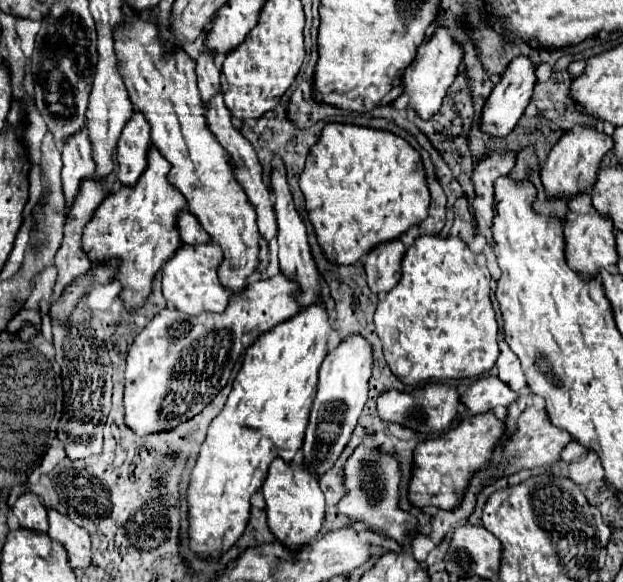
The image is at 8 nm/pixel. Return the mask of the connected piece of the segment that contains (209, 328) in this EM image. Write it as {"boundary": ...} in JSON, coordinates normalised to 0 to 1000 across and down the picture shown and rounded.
{"boundary":[[[446,469],[443,476],[398,486],[395,500],[372,507],[363,534],[350,541],[327,538],[327,541],[305,545],[299,538],[289,538],[286,531],[270,531],[270,527],[260,531],[228,565],[228,572],[215,582],[205,603],[202,651],[199,651],[199,727],[202,734],[212,737],[218,747],[231,751],[241,744],[276,741],[292,723],[302,723],[311,713],[318,713],[360,668],[388,603],[395,603],[417,572],[472,545],[482,534],[475,521],[475,500],[478,500],[478,490],[462,483],[453,469]]]}

